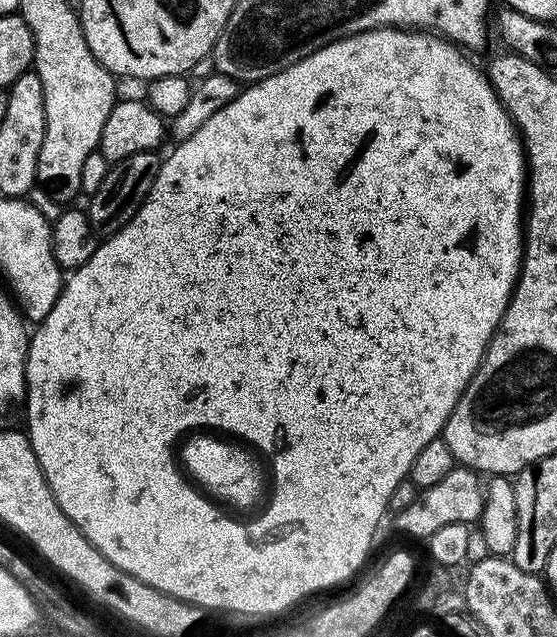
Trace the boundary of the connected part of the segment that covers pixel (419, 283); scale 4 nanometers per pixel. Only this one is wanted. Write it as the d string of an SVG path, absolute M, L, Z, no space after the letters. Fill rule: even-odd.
M373 28L373 30L372 30L372 31L370 31L370 32L358 32L358 33L356 33L356 35L354 35L354 36L346 36L346 37L344 37L344 39L343 39L343 40L333 40L333 41L332 41L332 42L331 42L331 43L330 43L330 44L326 44L326 45L324 45L324 47L323 47L323 48L321 48L321 49L320 49L320 50L316 50L316 51L315 51L315 52L313 52L313 53L312 53L312 54L308 54L308 58L304 58L304 59L303 59L303 60L297 60L297 61L296 61L296 62L295 62L295 64L293 64L293 65L292 65L292 66L288 66L288 67L287 67L287 68L285 68L285 69L284 69L284 70L280 70L280 71L279 71L279 72L277 72L277 73L276 73L276 74L272 74L272 75L271 75L271 76L269 76L269 77L268 77L268 78L264 78L264 79L263 79L263 80L255 80L255 81L254 81L254 83L252 83L252 84L247 84L247 85L245 85L245 87L243 87L243 88L242 88L242 89L241 89L241 91L239 91L239 93L238 93L238 96L237 96L237 97L236 97L236 98L232 98L232 102L228 102L228 106L224 106L224 110L219 110L219 112L217 112L217 113L216 113L216 114L212 114L212 118L208 118L208 122L204 122L204 126L200 126L200 130L196 130L196 134L192 134L192 138L188 138L188 139L187 139L187 140L179 140L179 141L177 141L177 143L175 143L175 144L174 144L174 145L173 145L173 146L174 146L174 147L175 147L175 148L174 148L174 149L172 149L172 150L171 150L171 152L170 152L170 157L169 157L169 156L168 156L168 155L167 155L167 156L166 156L166 157L165 157L165 159L163 159L163 161L162 161L162 165L161 165L161 166L160 166L160 174L156 174L156 182L152 182L152 190L151 190L151 191L150 191L150 193L149 193L149 194L148 194L148 198L147 198L147 199L146 199L146 201L145 201L145 202L143 202L143 204L142 204L142 205L141 205L141 206L140 206L140 210L139 210L139 211L138 211L138 212L137 212L137 214L135 214L135 216L134 216L134 217L133 217L133 218L132 218L132 222L128 222L128 226L124 226L124 227L123 227L123 228L121 228L121 230L119 230L119 232L117 232L117 234L116 234L116 235L115 235L115 236L107 236L107 237L105 237L105 239L103 239L103 240L102 240L102 241L101 241L101 243L99 243L99 245L98 245L98 248L97 248L97 250L95 250L95 251L94 251L94 253L93 253L93 254L92 254L92 258L88 258L88 262L84 262L84 266L80 266L80 267L79 267L79 268L75 268L75 269L73 269L73 271L71 271L71 272L70 272L70 273L69 273L69 275L67 275L67 276L66 276L66 277L65 277L65 280L64 280L64 283L63 283L63 285L62 285L62 292L61 292L61 293L60 293L60 294L59 294L59 295L58 295L58 297L57 297L57 298L56 298L56 306L52 306L52 310L51 310L51 311L50 311L50 313L49 313L49 314L48 314L48 318L44 318L44 319L43 319L43 320L41 320L41 322L40 322L40 323L39 323L39 324L38 324L38 325L37 325L37 327L35 327L35 328L34 328L34 329L33 329L33 332L32 332L32 335L31 335L31 338L30 338L30 349L29 349L29 350L28 350L28 354L27 354L27 355L26 355L26 399L25 399L25 401L24 401L24 409L25 409L25 408L26 408L26 425L24 425L24 431L25 431L25 433L26 433L26 435L27 435L27 436L29 436L29 438L30 438L30 441L31 441L31 442L32 442L32 450L33 450L33 451L34 451L34 453L35 453L35 454L36 454L36 458L37 458L37 459L38 459L38 461L39 461L39 462L40 462L40 470L41 470L41 471L42 471L42 473L43 473L43 474L44 474L44 478L45 478L45 479L46 479L46 481L47 481L47 482L48 482L48 486L49 486L49 487L50 487L50 489L51 489L51 490L52 490L52 494L53 494L53 495L54 495L54 497L55 497L55 498L56 498L56 502L57 502L57 503L58 503L58 505L59 505L59 506L60 506L60 510L64 510L64 514L65 514L65 515L66 515L66 517L68 517L68 519L69 519L69 520L70 520L70 521L72 521L72 522L73 522L73 523L74 523L74 525L76 525L76 527L77 527L77 528L79 528L79 530L80 530L80 531L82 531L82 532L83 532L83 534L84 534L84 535L85 535L85 536L87 536L87 537L88 537L88 539L90 539L90 545L91 545L91 546L93 546L93 547L94 547L94 548L95 548L95 549L96 549L96 550L100 550L100 554L104 554L104 558L108 558L108 559L109 559L109 560L110 560L110 561L112 561L112 563L113 563L113 564L115 564L115 565L116 565L116 567L117 567L117 568L119 568L119 569L120 569L120 571L121 571L121 572L127 572L127 573L128 573L128 574L132 574L132 575L133 575L133 576L135 576L135 577L136 577L136 578L140 578L140 582L144 582L144 583L145 583L145 584L147 584L147 585L148 585L148 586L152 586L152 587L153 587L153 588L155 588L155 589L156 589L156 590L160 590L160 591L161 591L161 592L163 592L163 593L164 593L164 594L168 594L168 595L169 595L169 596L175 596L175 598L176 598L176 599L177 599L177 600L183 600L183 601L184 601L184 602L188 602L188 603L189 603L189 604L195 604L195 606L197 606L197 608L198 608L198 609L199 609L199 610L206 610L206 608L215 608L215 610L216 610L216 611L218 611L218 612L239 612L239 614L240 614L240 615L242 615L242 616L274 616L274 615L276 615L276 614L277 614L277 612L282 612L282 611L284 611L284 610L285 610L285 608L290 608L290 607L292 607L292 606L293 606L293 604L298 604L298 603L300 603L300 602L301 602L301 600L302 600L302 599L304 599L304 598L305 598L305 596L310 596L310 595L312 595L312 594L313 594L313 592L322 592L322 591L324 591L324 590L325 590L325 588L334 588L334 587L336 587L336 586L337 586L337 584L342 584L342 583L344 583L344 582L345 582L345 580L346 580L346 579L348 579L348 578L349 578L349 576L354 576L354 575L356 575L356 574L357 574L357 572L358 572L358 571L360 571L360 570L361 570L361 568L362 568L362 563L364 563L364 562L365 562L365 560L366 560L366 555L368 555L368 554L369 554L369 552L370 552L370 547L372 547L372 546L373 546L373 544L374 544L374 535L376 535L376 534L377 534L377 532L378 532L378 523L380 523L380 522L381 522L381 520L382 520L382 515L384 515L384 514L385 514L385 515L387 515L387 512L388 512L388 506L389 506L389 500L390 500L390 499L391 499L391 498L392 498L392 494L393 494L393 491L394 491L394 490L396 490L396 488L397 488L397 487L398 487L398 486L400 486L400 485L401 485L401 484L402 484L402 482L403 482L403 481L405 481L405 480L406 480L406 479L407 479L407 477L409 477L409 475L410 475L410 467L411 467L411 466L412 466L412 462L416 462L416 454L420 454L420 450L424 450L424 446L428 446L428 442L432 442L432 441L433 441L433 440L436 440L436 439L439 439L439 437L441 437L441 434L442 434L442 428L443 428L443 426L444 426L444 425L446 425L446 423L447 423L447 422L448 422L448 418L449 418L449 417L450 417L450 415L451 415L451 414L452 414L452 410L453 410L453 409L454 409L454 407L455 407L455 406L456 406L456 402L457 402L457 401L458 401L458 399L459 399L459 398L460 398L460 397L462 397L462 396L463 396L463 394L464 394L464 393L465 393L465 392L466 392L466 387L467 387L467 386L468 386L468 382L469 382L469 381L470 381L470 379L471 379L471 378L473 378L473 376L474 376L474 375L476 375L476 373L477 373L477 372L478 372L478 365L479 365L479 364L481 364L481 362L482 362L482 357L483 357L483 356L485 356L485 355L486 355L486 347L487 347L487 346L489 346L489 344L490 344L490 340L491 340L491 338L493 338L493 337L494 337L494 333L495 333L495 332L497 332L497 330L498 330L498 327L499 327L499 326L500 326L500 322L501 322L501 321L502 321L502 316L503 316L503 315L504 315L504 314L505 314L505 313L506 313L506 307L507 307L507 306L508 306L508 302L509 302L509 301L510 301L510 295L512 295L512 294L513 294L513 293L514 293L514 286L515 286L515 284L517 284L517 283L518 283L518 274L519 274L519 272L521 272L521 270L522 270L522 253L523 253L523 251L524 251L524 197L525 197L525 196L526 196L526 195L527 195L527 192L528 192L528 157L527 157L527 155L526 155L526 149L525 149L525 147L524 147L524 145L523 145L523 142L522 142L522 133L521 133L521 132L519 132L519 130L518 130L518 125L517 125L517 124L515 124L515 122L514 122L514 120L513 120L513 119L512 119L512 117L510 117L510 115L509 115L509 114L508 114L508 110L507 110L507 109L506 109L506 108L505 108L505 107L504 107L504 105L502 105L502 103L501 103L501 102L500 102L500 98L499 98L499 97L498 97L498 91L497 91L497 90L495 90L495 89L494 89L494 88L493 88L493 86L491 86L491 84L490 84L490 77L489 77L489 75L487 75L487 73L486 73L486 72L485 72L485 71L483 71L483 69L482 69L482 72L481 72L481 70L480 70L480 69L478 69L478 68L477 68L477 66L476 66L476 65L474 65L474 64L473 64L473 62L472 62L472 61L470 61L470 60L469 60L469 58L468 58L468 57L466 57L466 56L465 56L465 54L466 54L466 55L467 55L467 53L466 53L466 52L465 52L465 51L463 51L463 49L462 49L462 48L461 48L461 47L459 47L459 45L457 45L457 44L455 44L455 43L453 43L453 42L451 42L451 41L449 41L449 40L447 40L447 39L446 39L446 37L445 37L445 36L443 36L443 35L441 35L441 34L427 34L427 33L426 33L426 32L425 32L425 31L422 31L422 30L407 30L407 29L404 29L404 28ZM178 484L179 484L179 486L180 486L180 487L182 487L182 488L183 488L183 490L184 490L184 491L186 491L186 492L187 492L187 494L188 494L188 495L190 495L190 496L191 496L191 498L192 498L192 499L194 499L194 500L195 500L195 502L196 502L196 503L198 503L198 504L199 504L199 506L200 506L200 507L202 507L202 508L178 508Z

